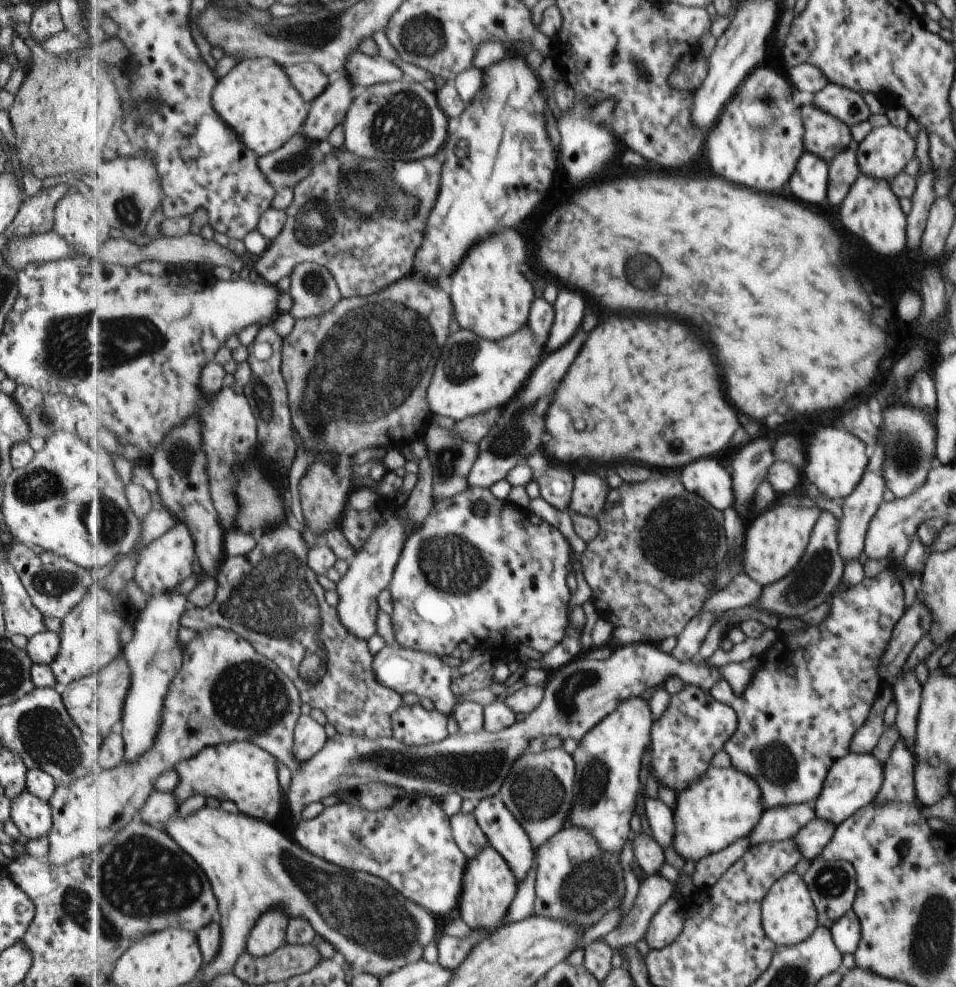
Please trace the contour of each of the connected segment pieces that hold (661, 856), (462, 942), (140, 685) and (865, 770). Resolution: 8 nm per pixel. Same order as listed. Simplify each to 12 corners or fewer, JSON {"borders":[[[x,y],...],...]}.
{"borders":[[[633,836],[639,867],[659,882],[665,852],[654,839]],[[487,933],[460,939],[444,934],[437,943],[439,963],[458,969]],[[187,593],[151,597],[125,644],[125,761],[154,748],[184,665]],[[847,753],[826,773],[814,818],[836,827],[871,804],[882,765]]]}

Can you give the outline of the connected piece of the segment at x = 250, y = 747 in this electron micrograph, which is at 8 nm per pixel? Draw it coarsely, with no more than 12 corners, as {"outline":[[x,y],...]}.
{"outline":[[251,741],[175,768],[179,806],[229,800],[273,822],[286,808],[275,755]]}

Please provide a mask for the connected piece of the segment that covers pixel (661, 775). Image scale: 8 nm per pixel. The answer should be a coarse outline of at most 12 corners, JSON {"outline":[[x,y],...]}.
{"outline":[[685,684],[655,720],[659,786],[681,792],[711,768],[738,714]]}

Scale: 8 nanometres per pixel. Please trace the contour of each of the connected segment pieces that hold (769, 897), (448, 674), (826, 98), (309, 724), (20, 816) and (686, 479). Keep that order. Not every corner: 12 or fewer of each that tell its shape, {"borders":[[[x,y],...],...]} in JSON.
{"borders":[[[782,874],[761,904],[764,933],[797,945],[818,925],[804,880]],[[399,644],[375,656],[379,682],[454,716],[455,670]],[[827,83],[812,104],[847,126],[869,118],[859,93]],[[302,715],[294,755],[311,760],[329,740],[325,726]],[[26,790],[10,820],[29,839],[47,836],[48,803]],[[713,457],[686,466],[687,490],[719,510],[736,504],[733,477]]]}

